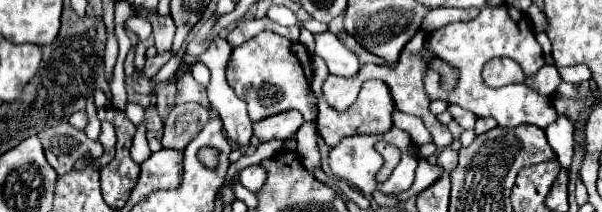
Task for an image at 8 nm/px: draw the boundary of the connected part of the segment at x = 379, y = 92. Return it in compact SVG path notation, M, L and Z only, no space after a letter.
M317 55L311 56L311 61L314 70L314 80L311 87L313 87L313 92L318 101L317 127L319 127L319 133L321 133L323 141L329 147L335 147L347 135L361 135L361 133L379 135L379 133L385 133L387 129L391 129L391 113L395 111L395 105L393 105L389 87L383 81L365 81L361 85L361 91L359 91L357 101L347 111L341 113L341 111L337 111L333 107L327 107L327 102L322 95L323 82L327 75L329 75L325 61Z

